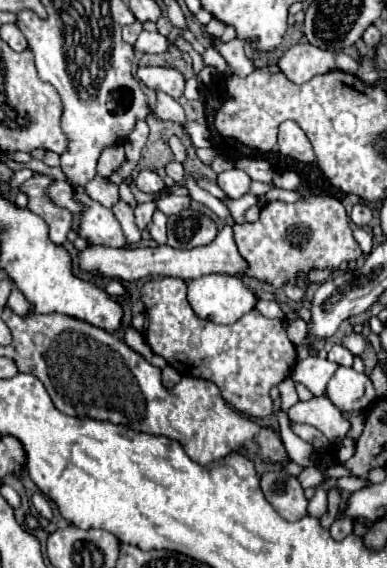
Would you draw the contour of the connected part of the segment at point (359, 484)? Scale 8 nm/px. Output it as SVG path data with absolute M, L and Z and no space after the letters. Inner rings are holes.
M350 476L350 478L340 478L338 484L336 484L340 490L346 490L346 492L356 492L356 490L362 490L368 486L368 480L364 478L356 478L356 476Z

